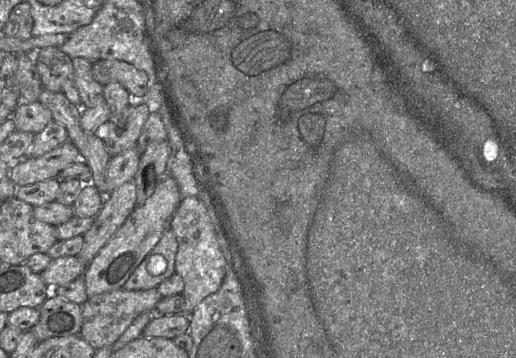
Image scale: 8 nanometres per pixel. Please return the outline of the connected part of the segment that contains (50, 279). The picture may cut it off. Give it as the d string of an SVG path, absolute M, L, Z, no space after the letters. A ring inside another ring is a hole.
M78 256L60 257L51 261L41 277L50 288L60 287L82 278L86 267Z

